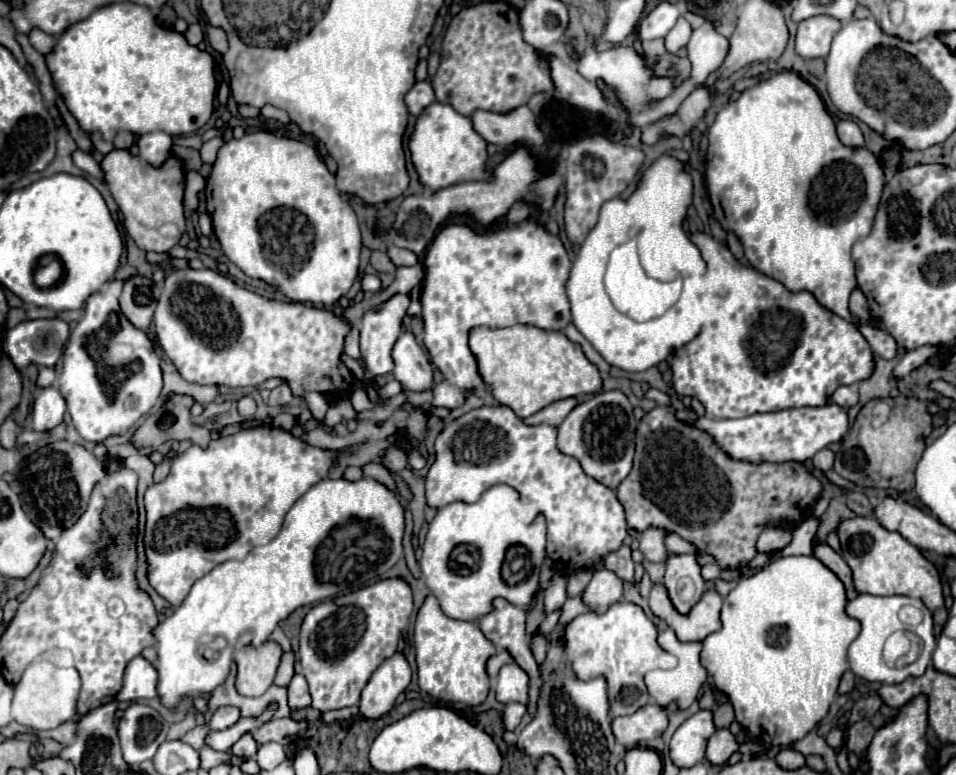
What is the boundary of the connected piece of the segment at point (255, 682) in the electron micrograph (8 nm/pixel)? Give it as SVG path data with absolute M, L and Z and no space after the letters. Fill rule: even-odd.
M265 641L259 647L245 645L235 651L237 677L235 687L241 695L259 697L263 695L275 679L275 671L281 661L281 647L275 641Z

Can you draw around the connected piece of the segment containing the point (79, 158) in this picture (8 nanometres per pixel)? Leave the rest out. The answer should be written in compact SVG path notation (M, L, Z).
M75 149L71 157L73 157L73 163L75 163L79 169L83 169L83 171L87 171L89 175L93 175L93 177L97 177L97 179L101 179L101 181L103 181L101 167L99 167L99 163L93 159L93 155L91 155L91 153L81 151L81 149Z

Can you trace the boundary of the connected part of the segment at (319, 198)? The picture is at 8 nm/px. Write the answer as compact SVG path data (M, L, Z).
M255 131L241 139L231 139L219 149L207 179L205 195L207 211L221 249L245 275L263 279L291 301L325 307L331 307L351 289L359 271L361 253L357 215L349 203L343 201L335 177L311 145L289 137L277 137L269 131Z

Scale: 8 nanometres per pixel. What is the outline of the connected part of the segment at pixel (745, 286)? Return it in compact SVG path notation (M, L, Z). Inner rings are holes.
M663 155L643 173L637 191L629 199L609 199L603 203L599 221L589 233L589 237L583 241L567 281L567 297L571 303L573 323L583 333L583 337L601 353L601 357L609 365L615 365L623 371L645 371L665 361L677 347L681 347L675 351L671 361L675 391L679 395L697 397L705 407L707 415L717 419L747 417L753 413L769 413L769 411L781 411L791 407L805 407L805 405L819 407L829 403L833 391L839 385L853 385L855 381L867 379L873 371L873 351L855 325L847 323L839 315L825 311L807 291L789 293L779 281L767 277L757 269L749 269L741 265L725 243L717 243L713 237L705 233L691 235L691 241L699 247L701 253L697 251L697 247L689 241L688 235L681 227L683 217L687 213L687 205L691 203L691 193L693 193L693 185L689 173L683 169L683 165L677 159ZM645 227L659 231L659 247L663 243L663 249L667 249L665 263L661 265L655 263L655 255L651 253L655 247L649 245L651 241L639 235ZM625 239L637 239L637 259L647 277L651 277L645 269L645 265L649 263L651 265L649 271L653 271L653 279L657 281L681 279L681 295L677 303L669 307L663 315L651 317L647 321L635 321L615 311L613 303L609 301L605 291L607 263L611 251L623 245Z

